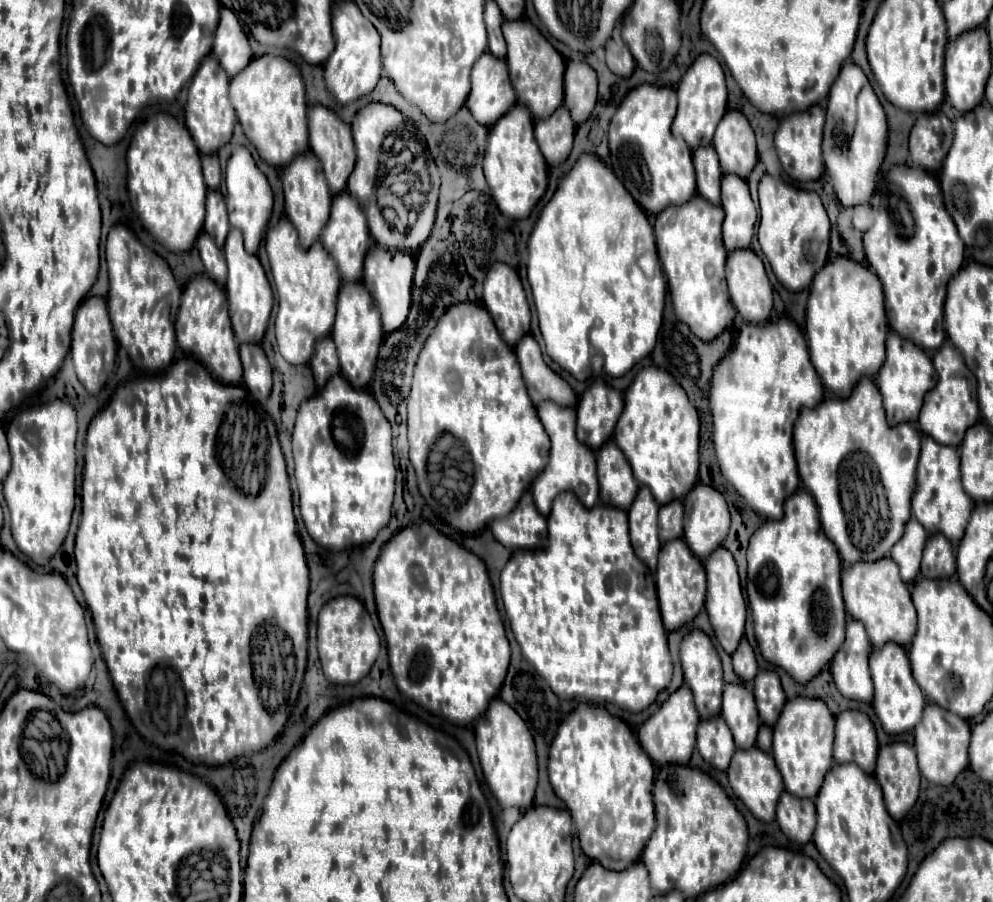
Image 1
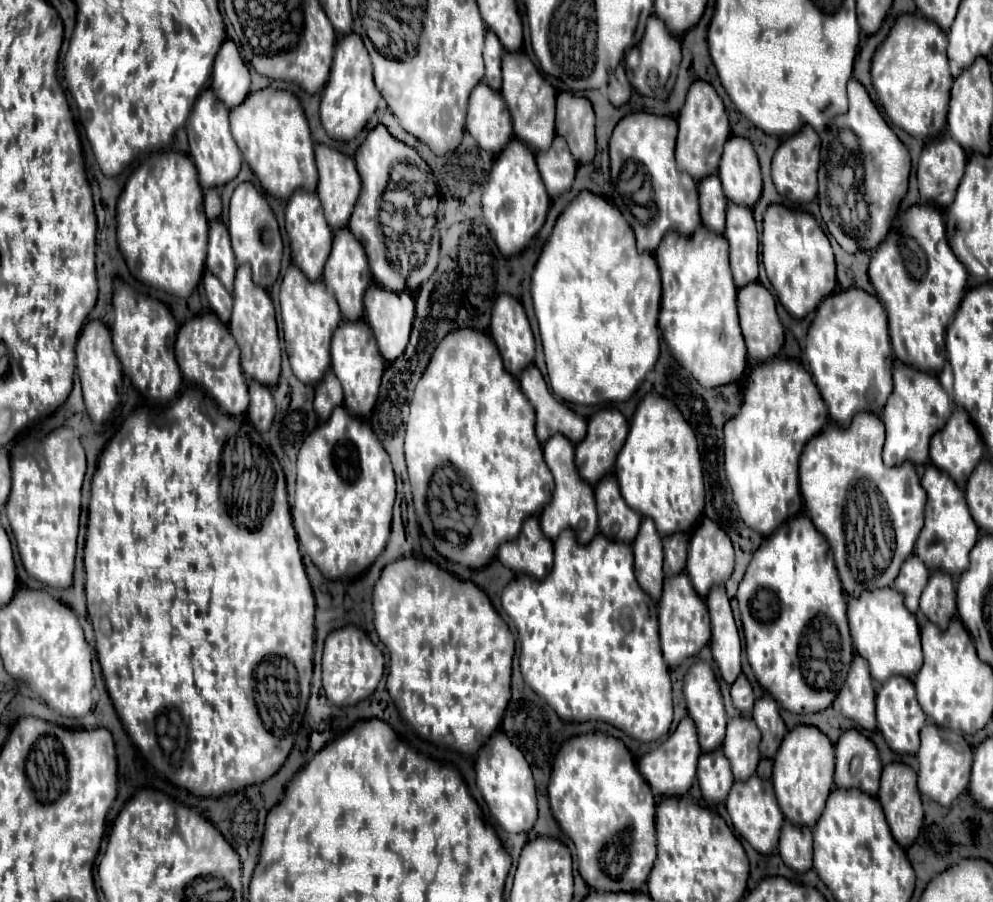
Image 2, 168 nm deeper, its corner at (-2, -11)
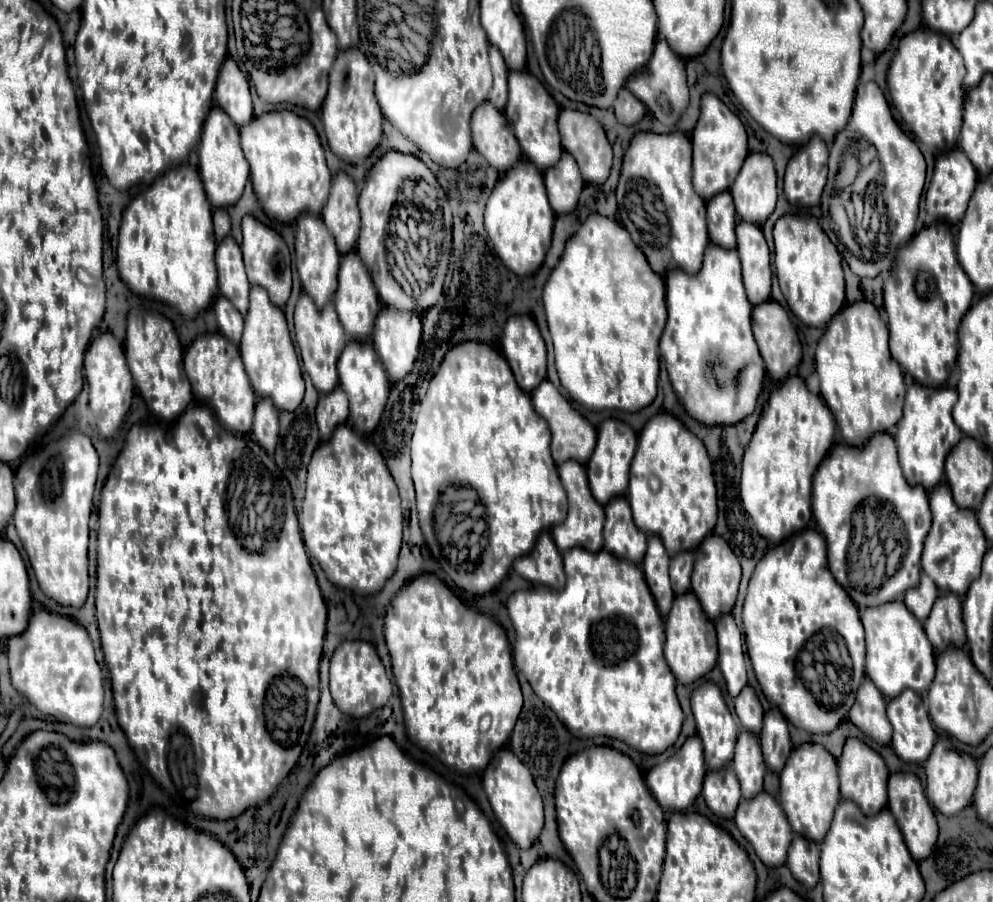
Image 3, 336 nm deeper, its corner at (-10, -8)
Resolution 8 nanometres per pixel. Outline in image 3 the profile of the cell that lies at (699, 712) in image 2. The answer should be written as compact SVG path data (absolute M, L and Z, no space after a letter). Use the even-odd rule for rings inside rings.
M707 680L703 682L701 686L697 686L691 694L691 710L693 710L693 716L695 716L695 722L697 722L697 734L703 742L703 752L705 752L705 762L707 762L707 768L709 770L717 770L717 768L723 768L731 762L731 756L733 756L733 748L735 748L735 740L737 740L737 724L723 700L723 694L721 694L721 688Z

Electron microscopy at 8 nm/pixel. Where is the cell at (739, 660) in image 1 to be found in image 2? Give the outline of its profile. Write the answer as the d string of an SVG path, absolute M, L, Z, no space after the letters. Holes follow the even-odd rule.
M743 673L731 685L731 701L733 701L735 709L741 715L745 715L745 717L751 715L751 709L753 709L753 703L755 703L755 695L753 695L753 689L751 689L751 685L749 685L749 681L747 681L747 677Z

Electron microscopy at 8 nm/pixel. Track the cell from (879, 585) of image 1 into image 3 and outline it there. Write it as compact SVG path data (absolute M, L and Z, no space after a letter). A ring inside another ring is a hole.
M893 600L875 610L867 608L861 622L867 640L867 676L875 682L881 694L893 698L905 688L919 694L925 692L935 676L935 652L931 652L931 644L927 644L927 636L923 636L923 624L907 612L907 606L901 600Z

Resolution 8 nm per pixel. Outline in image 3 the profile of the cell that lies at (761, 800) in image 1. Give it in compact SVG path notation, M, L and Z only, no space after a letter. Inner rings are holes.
M763 790L759 792L759 796L755 796L755 800L741 800L735 812L735 822L741 834L751 842L751 846L755 848L757 856L763 860L765 866L773 868L785 864L787 850L793 840L793 832L791 832L791 824L787 824L787 816L783 816L783 808L779 808L779 802L771 794Z

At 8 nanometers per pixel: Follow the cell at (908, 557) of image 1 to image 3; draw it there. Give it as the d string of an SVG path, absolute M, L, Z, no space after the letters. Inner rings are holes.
M923 572L923 576L919 578L919 588L911 588L911 592L905 592L903 602L923 622L929 616L937 596L939 588L935 588L935 582Z

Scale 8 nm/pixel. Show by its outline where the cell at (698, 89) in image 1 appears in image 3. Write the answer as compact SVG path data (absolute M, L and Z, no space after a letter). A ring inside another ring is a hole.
M707 92L701 98L701 114L693 128L691 144L693 144L693 188L701 198L709 200L733 184L749 152L747 134L741 120L715 94Z

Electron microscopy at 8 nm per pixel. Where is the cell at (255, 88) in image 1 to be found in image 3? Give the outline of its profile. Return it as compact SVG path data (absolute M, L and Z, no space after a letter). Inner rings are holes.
M275 110L251 118L251 124L239 128L239 132L241 148L251 166L253 188L267 216L287 224L301 212L321 214L331 186L331 172L313 124L291 110Z

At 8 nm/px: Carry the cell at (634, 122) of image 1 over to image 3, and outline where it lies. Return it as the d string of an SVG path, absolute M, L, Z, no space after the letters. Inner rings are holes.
M637 132L629 148L623 156L623 168L621 178L617 186L617 200L619 200L619 220L623 226L629 228L625 218L625 194L627 194L627 182L631 180L645 180L647 184L653 184L659 188L659 196L667 208L669 218L669 242L661 248L653 248L651 252L651 266L655 272L665 274L671 268L681 268L687 274L695 274L701 268L703 250L709 244L707 224L705 224L705 200L699 200L695 196L693 184L691 184L691 142L689 136L683 132L671 132L671 134L657 134L657 132Z

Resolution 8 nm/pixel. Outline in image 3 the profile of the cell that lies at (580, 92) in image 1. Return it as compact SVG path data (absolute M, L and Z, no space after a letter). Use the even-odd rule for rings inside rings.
M563 108L559 112L557 124L559 124L559 134L561 134L563 148L575 156L585 182L603 184L607 180L607 176L609 176L613 154L611 154L611 146L607 142L605 130L601 128L599 120L595 116L591 116L591 114L587 114L587 112L579 112L579 110L573 110L573 108Z

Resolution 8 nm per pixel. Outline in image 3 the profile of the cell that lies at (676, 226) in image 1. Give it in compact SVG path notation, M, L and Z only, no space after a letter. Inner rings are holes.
M709 244L701 270L691 276L681 268L667 272L667 326L661 354L685 410L703 424L737 424L755 410L765 366L751 332L751 302L747 300L739 254L735 248Z

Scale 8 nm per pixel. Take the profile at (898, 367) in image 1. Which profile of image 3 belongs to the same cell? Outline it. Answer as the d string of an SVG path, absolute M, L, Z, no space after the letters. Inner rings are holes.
M911 384L907 388L903 418L895 430L895 442L899 452L899 464L909 484L921 484L927 490L935 488L943 480L943 462L949 450L961 440L963 432L959 432L951 408L955 404L955 388L923 388L923 384Z

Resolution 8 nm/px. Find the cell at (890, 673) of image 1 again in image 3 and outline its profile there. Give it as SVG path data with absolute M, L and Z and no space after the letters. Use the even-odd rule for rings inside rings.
M901 692L887 702L887 718L893 726L891 746L895 754L903 762L925 762L937 734L923 698L917 692Z

